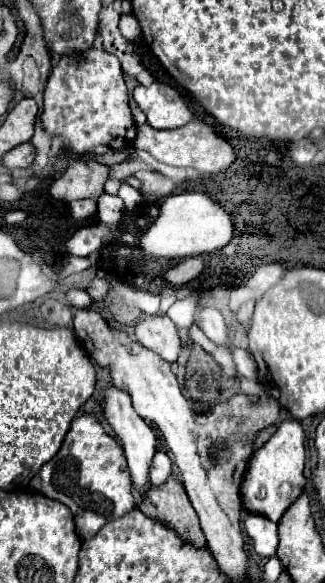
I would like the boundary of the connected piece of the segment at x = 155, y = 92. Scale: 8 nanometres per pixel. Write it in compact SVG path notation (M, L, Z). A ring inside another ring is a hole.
M154 82L150 86L136 86L132 96L152 128L180 128L194 118L182 96L168 84Z

